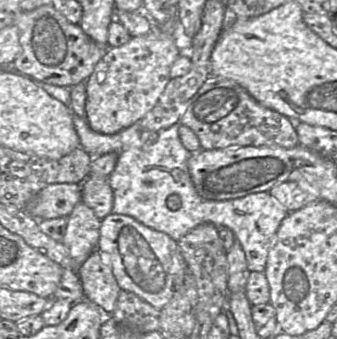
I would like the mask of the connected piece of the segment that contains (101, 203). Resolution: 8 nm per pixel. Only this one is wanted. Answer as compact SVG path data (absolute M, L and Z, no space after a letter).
M87 177L81 184L81 195L100 221L112 213L114 196L108 178Z

